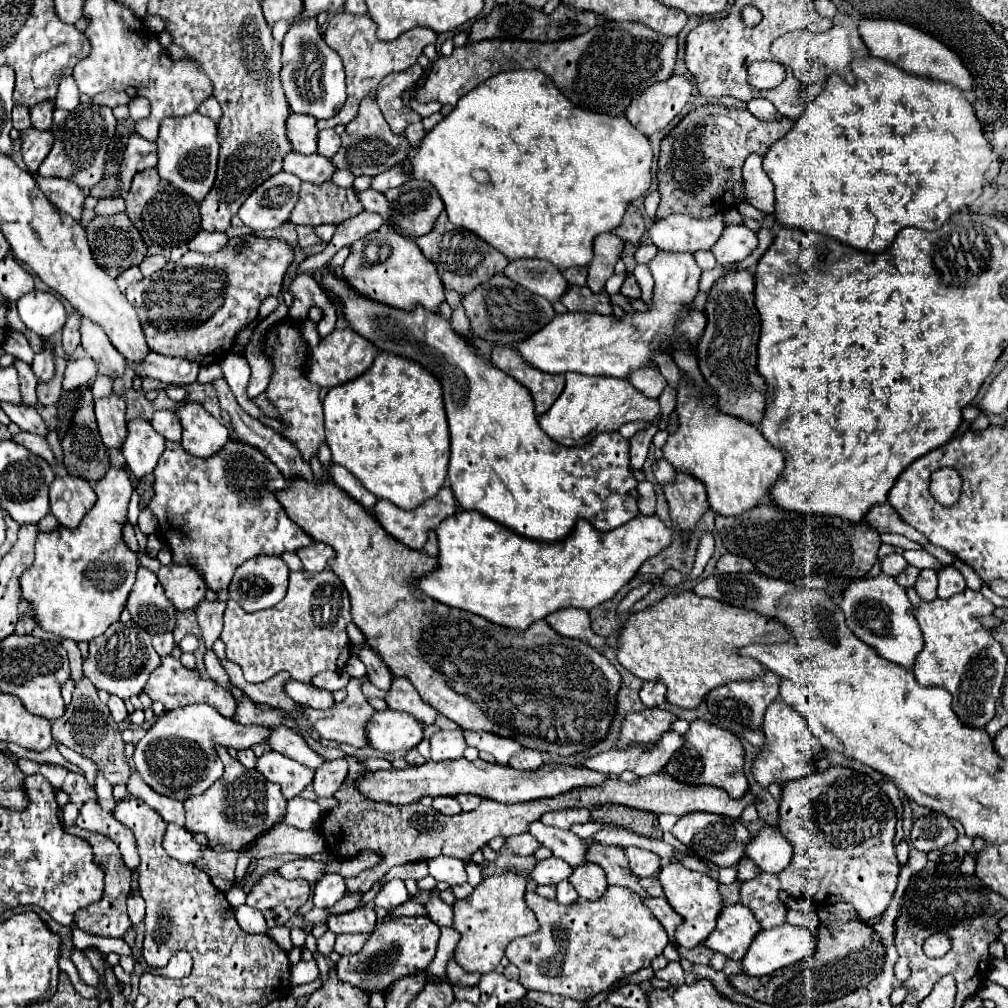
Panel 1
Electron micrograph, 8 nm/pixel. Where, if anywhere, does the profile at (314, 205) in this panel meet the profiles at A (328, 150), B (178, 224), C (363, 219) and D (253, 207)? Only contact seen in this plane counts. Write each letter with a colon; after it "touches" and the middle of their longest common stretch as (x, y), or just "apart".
A: apart
B: apart
C: touches (350, 217)
D: touches (297, 201)

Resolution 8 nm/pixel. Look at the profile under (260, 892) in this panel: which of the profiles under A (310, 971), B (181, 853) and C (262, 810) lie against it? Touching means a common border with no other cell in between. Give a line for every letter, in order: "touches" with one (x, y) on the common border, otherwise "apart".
A: apart
B: apart
C: apart

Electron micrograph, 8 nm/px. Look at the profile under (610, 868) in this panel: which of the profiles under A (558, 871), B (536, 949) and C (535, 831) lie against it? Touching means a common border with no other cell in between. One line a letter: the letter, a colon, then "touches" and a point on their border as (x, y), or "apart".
A: apart
B: touches (628, 888)
C: touches (584, 852)

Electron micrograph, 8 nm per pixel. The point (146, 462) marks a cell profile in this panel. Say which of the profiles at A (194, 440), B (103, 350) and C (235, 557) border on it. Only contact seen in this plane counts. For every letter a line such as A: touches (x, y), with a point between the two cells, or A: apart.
A: apart
B: apart
C: touches (159, 457)

